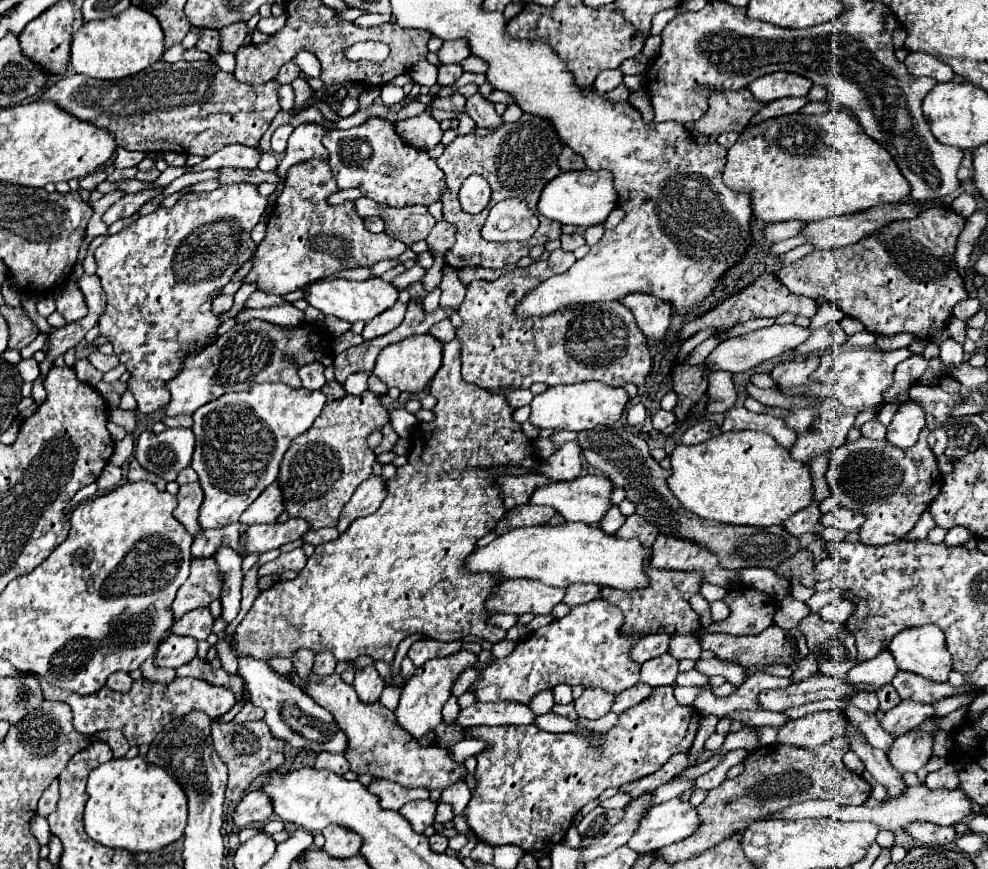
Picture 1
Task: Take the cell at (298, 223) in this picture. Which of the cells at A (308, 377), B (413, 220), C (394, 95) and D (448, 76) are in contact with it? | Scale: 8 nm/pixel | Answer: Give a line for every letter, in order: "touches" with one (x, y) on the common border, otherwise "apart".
A: apart
B: touches (396, 239)
C: apart
D: apart

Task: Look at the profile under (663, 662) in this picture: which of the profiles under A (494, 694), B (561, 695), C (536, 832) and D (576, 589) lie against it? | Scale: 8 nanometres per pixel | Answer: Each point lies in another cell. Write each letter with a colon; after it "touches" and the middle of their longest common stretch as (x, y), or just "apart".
A: touches (638, 673)
B: apart
C: touches (661, 685)
D: apart

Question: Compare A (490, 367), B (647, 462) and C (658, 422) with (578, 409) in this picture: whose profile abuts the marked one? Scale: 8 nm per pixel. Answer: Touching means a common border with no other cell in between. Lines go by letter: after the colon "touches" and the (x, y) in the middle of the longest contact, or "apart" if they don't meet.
A: touches (587, 380)
B: touches (595, 426)
C: apart

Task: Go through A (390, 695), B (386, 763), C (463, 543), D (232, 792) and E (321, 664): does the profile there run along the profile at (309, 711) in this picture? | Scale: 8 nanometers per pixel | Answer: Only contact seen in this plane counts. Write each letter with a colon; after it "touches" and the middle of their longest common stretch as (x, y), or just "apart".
A: apart
B: touches (330, 714)
C: touches (253, 657)
D: touches (272, 733)
E: apart

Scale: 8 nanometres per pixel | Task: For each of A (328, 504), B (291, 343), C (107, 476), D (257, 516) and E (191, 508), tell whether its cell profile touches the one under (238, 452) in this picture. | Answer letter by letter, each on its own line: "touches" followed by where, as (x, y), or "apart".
A: touches (298, 436)
B: touches (247, 390)
C: apart
D: touches (255, 499)
E: touches (201, 505)

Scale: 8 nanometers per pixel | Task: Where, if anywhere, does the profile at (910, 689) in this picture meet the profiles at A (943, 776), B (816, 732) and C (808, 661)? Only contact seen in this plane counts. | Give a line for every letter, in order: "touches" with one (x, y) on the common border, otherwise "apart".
A: apart
B: apart
C: apart

